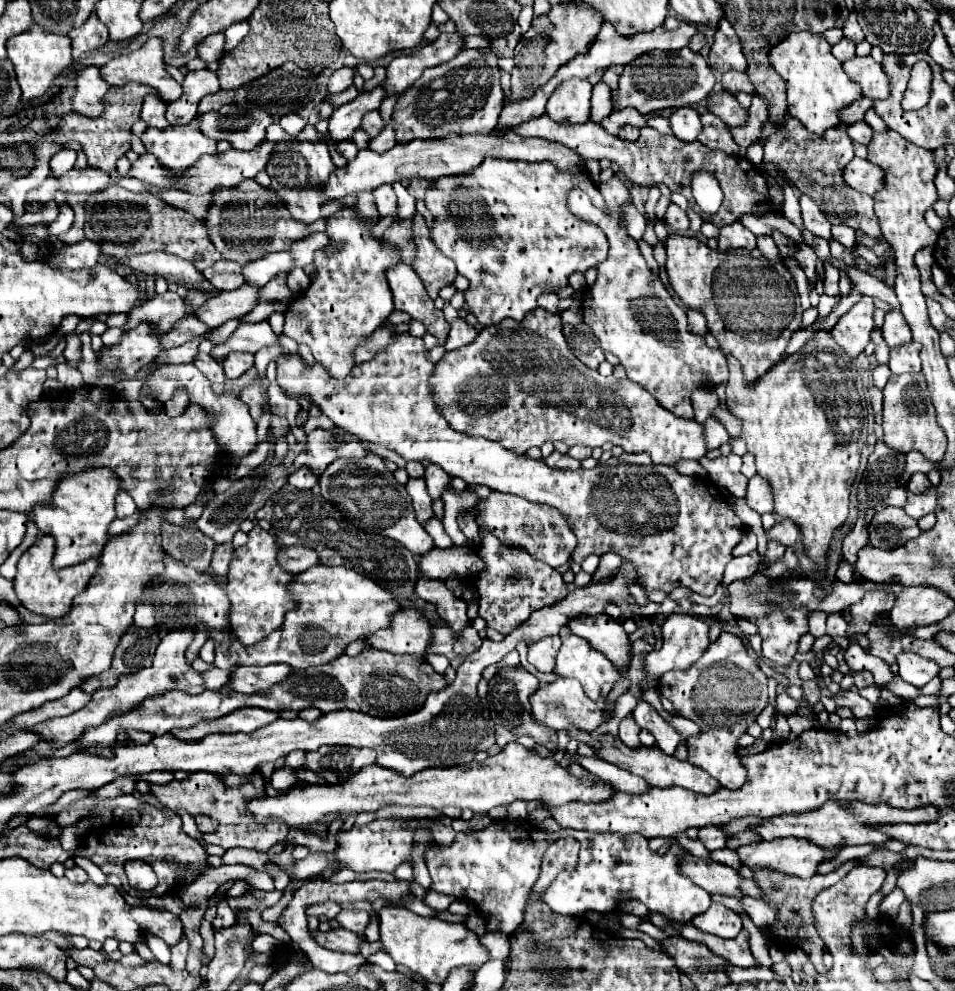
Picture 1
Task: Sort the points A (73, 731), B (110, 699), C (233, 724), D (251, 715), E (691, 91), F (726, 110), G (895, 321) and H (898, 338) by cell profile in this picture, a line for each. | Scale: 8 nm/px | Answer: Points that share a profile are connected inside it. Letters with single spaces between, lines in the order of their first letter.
A B
C D
E
F
G H

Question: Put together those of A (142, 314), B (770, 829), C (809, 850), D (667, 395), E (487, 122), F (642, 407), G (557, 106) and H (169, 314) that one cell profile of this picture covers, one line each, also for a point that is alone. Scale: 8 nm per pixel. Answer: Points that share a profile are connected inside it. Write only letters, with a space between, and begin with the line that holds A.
A H
B
C
D
E
F
G

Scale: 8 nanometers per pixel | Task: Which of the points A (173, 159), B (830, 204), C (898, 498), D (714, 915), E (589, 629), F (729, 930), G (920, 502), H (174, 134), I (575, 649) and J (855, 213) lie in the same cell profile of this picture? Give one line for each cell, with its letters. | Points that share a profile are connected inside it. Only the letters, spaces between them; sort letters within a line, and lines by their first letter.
A H
B J
C
D F
E
G
I

